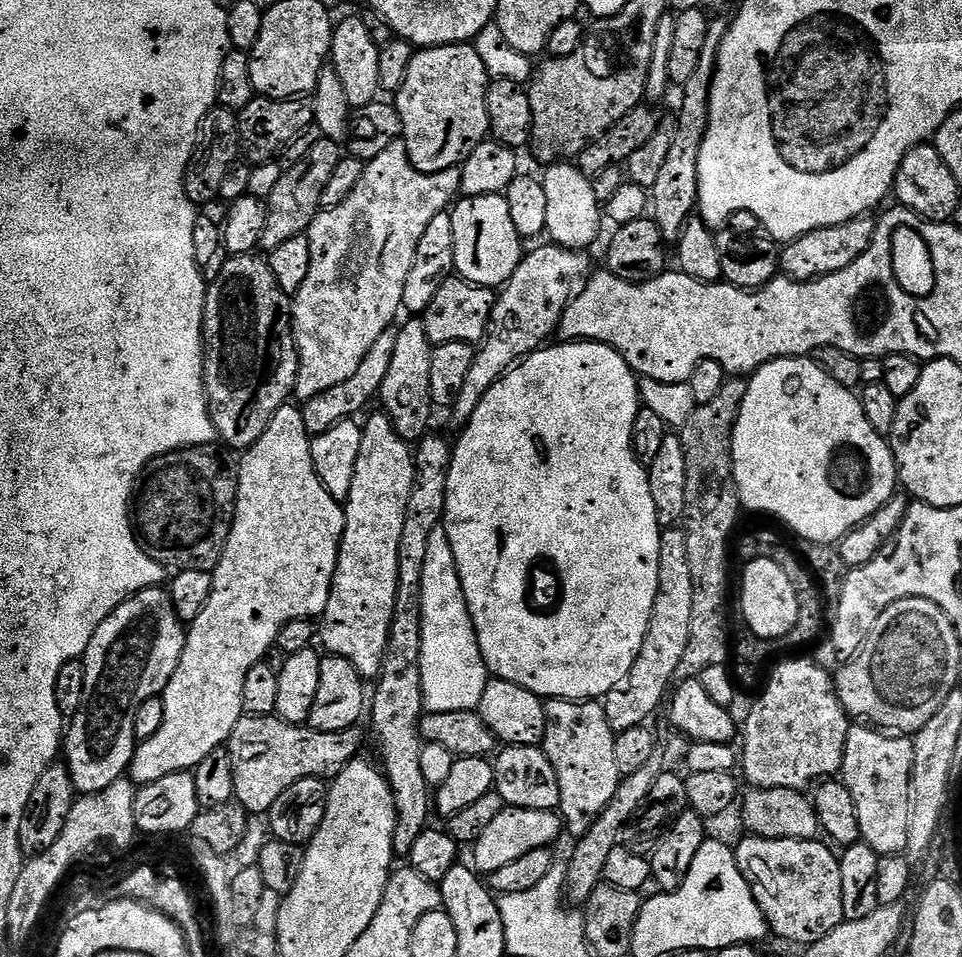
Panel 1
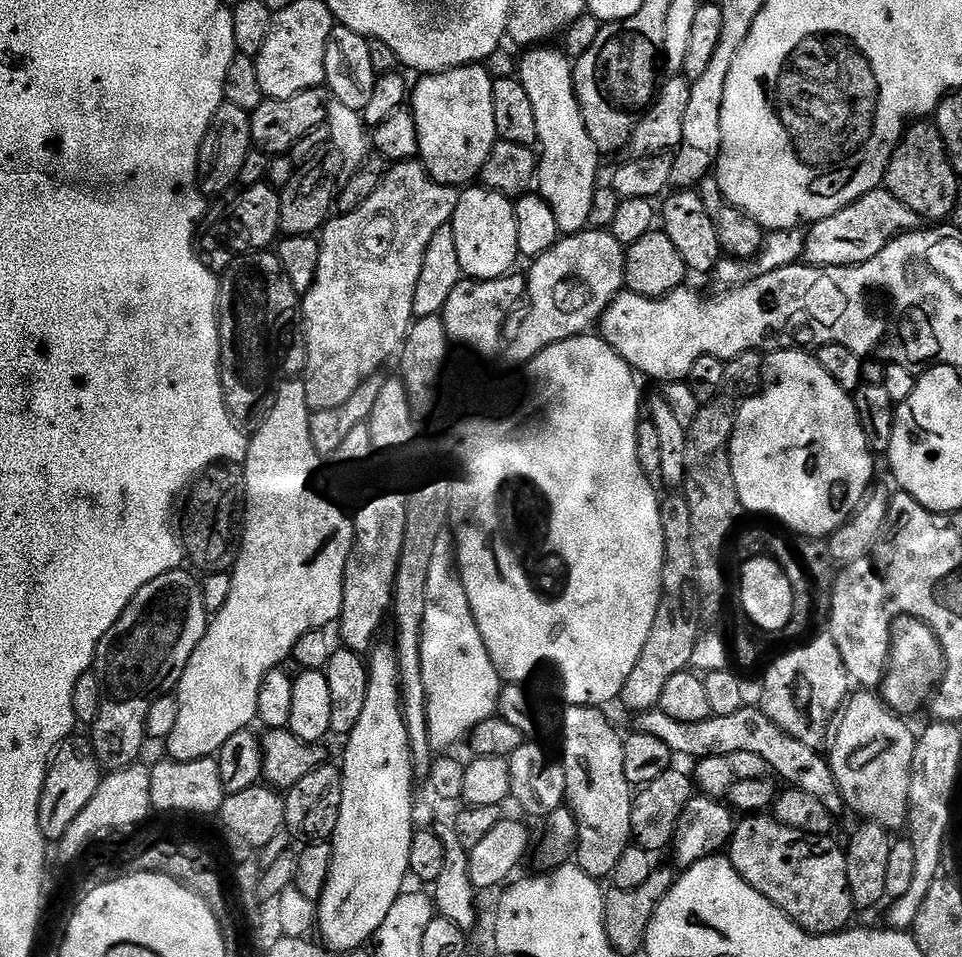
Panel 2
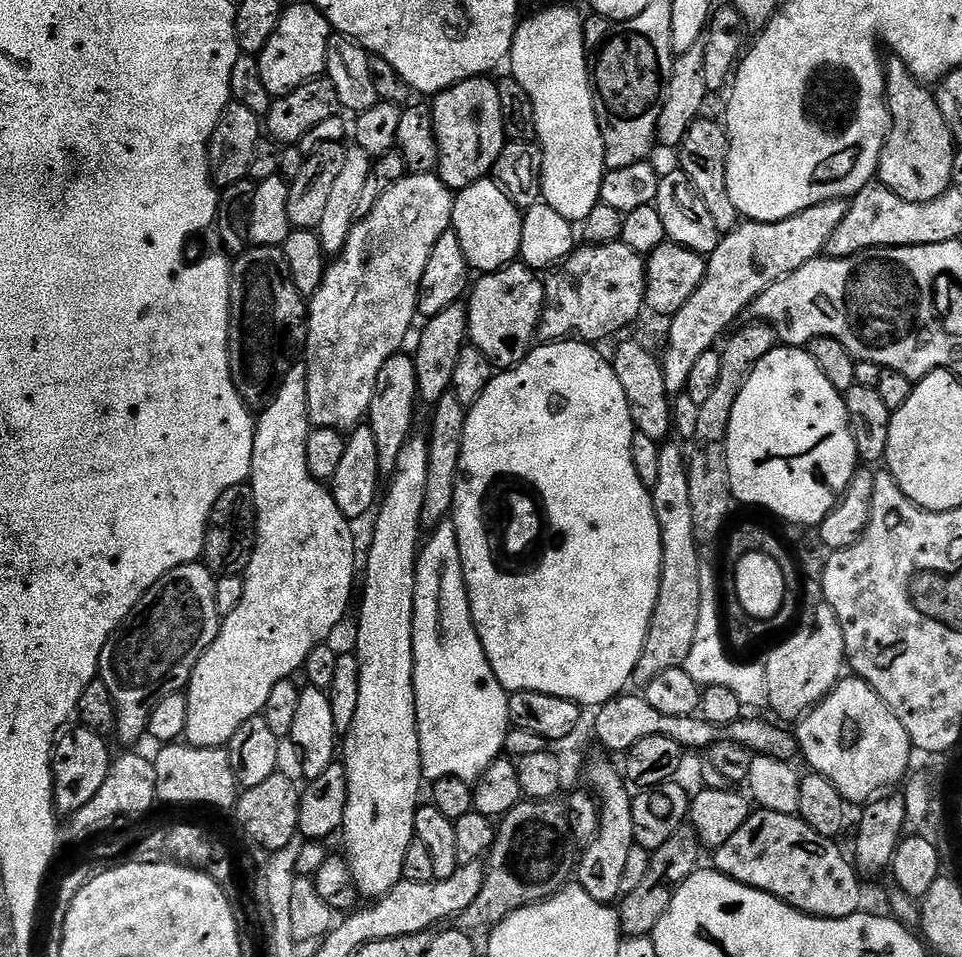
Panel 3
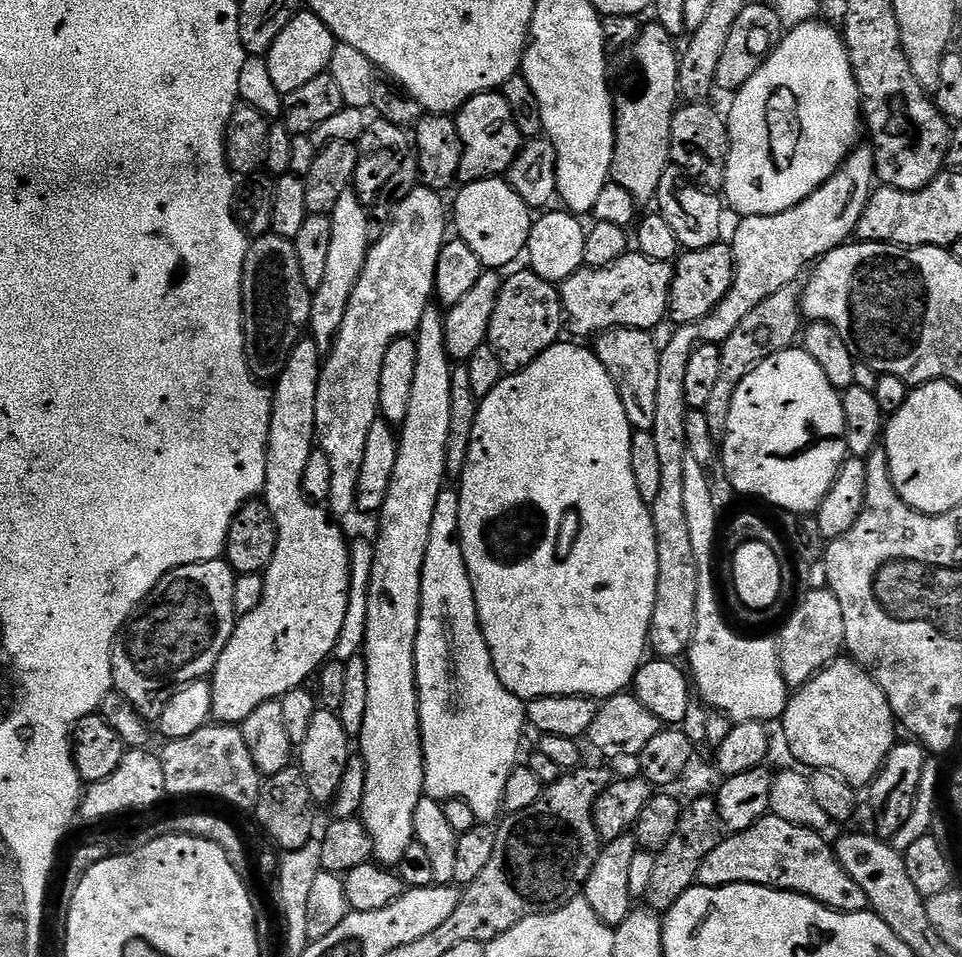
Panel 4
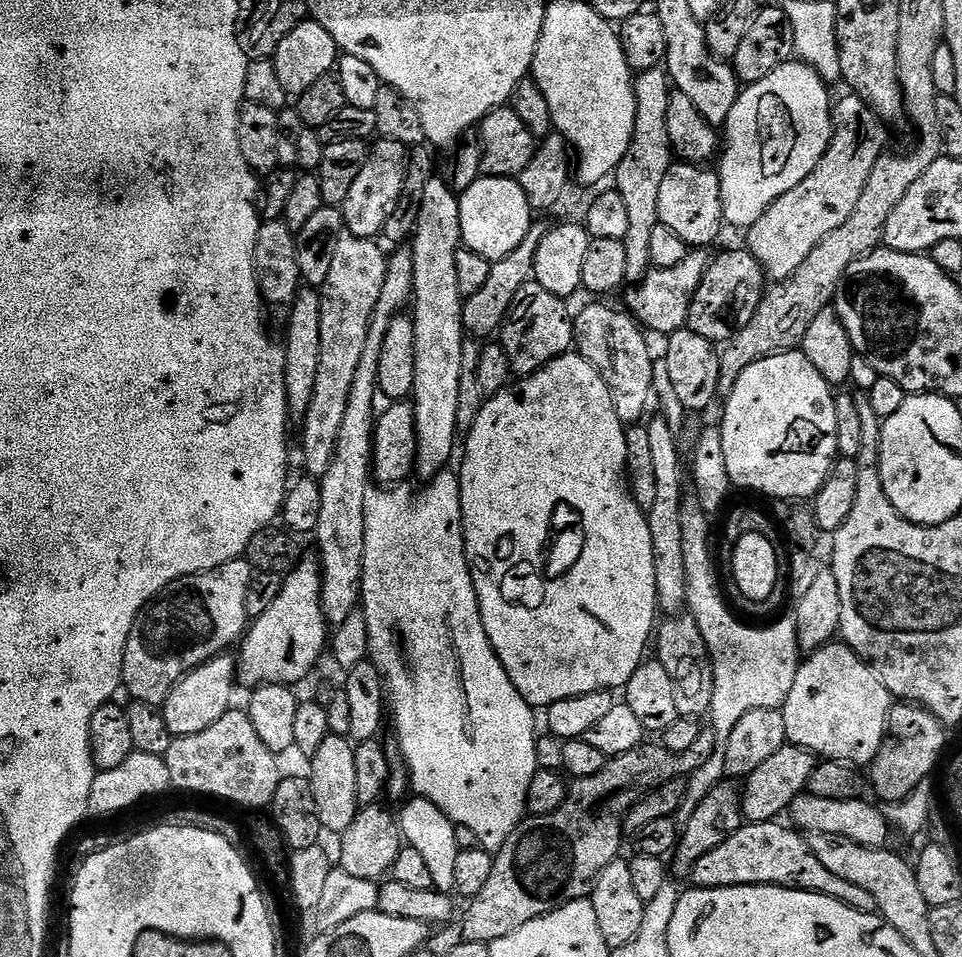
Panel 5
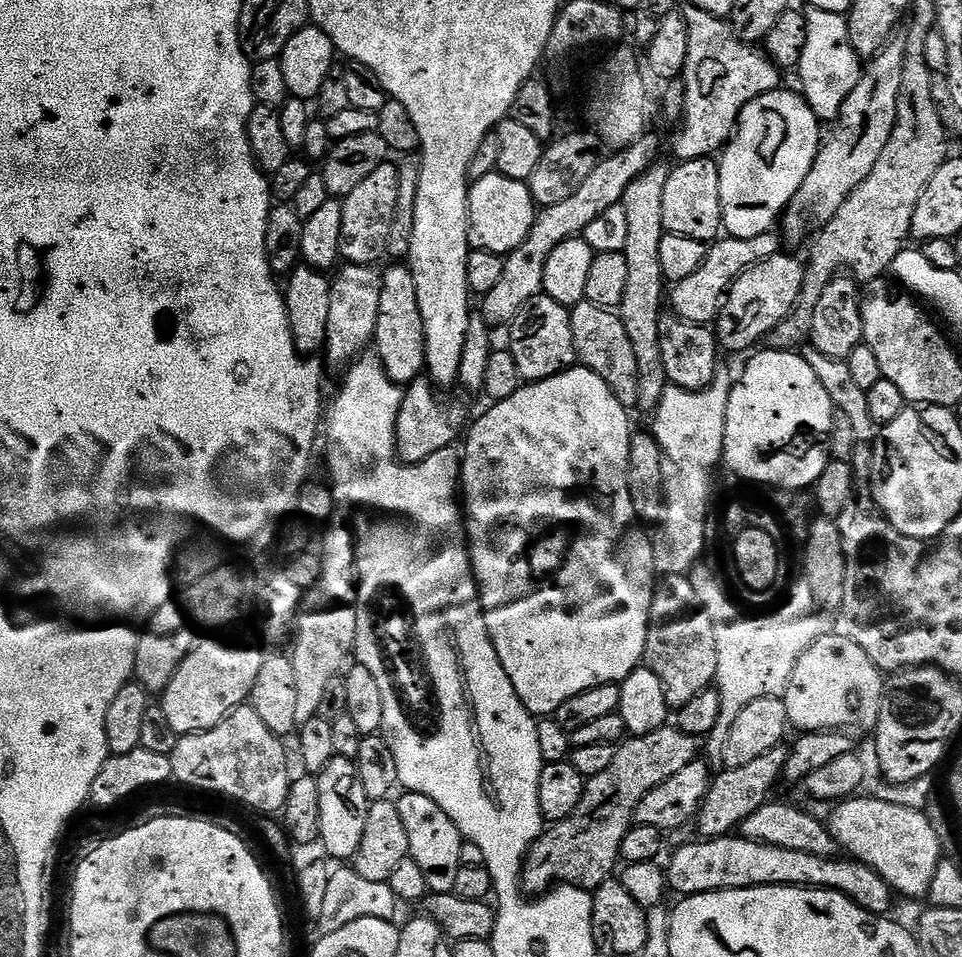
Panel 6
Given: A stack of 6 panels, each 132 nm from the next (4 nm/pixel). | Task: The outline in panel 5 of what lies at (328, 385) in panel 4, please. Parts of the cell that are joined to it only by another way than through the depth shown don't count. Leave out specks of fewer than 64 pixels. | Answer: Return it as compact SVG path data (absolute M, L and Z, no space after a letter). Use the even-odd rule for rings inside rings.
M401 250L391 253L388 261L388 273L386 282L382 290L382 296L378 298L376 313L370 326L370 334L366 338L366 348L362 350L362 360L358 362L358 368L354 370L354 384L350 386L350 398L346 402L346 418L342 418L342 430L338 434L338 446L334 450L334 458L326 470L324 476L319 477L320 489L322 490L322 511L318 518L318 526L314 533L316 544L320 547L318 563L322 573L322 606L324 607L324 617L329 625L339 625L341 615L334 614L334 600L336 596L353 595L354 579L356 575L364 572L364 543L366 542L366 522L364 521L364 511L366 510L366 498L370 491L370 481L372 474L372 429L374 427L374 417L377 415L376 400L378 401L378 354L382 354L382 341L386 339L386 330L390 330L390 322L401 311L400 308L412 300L412 287L414 286L414 262L412 261L411 251Z

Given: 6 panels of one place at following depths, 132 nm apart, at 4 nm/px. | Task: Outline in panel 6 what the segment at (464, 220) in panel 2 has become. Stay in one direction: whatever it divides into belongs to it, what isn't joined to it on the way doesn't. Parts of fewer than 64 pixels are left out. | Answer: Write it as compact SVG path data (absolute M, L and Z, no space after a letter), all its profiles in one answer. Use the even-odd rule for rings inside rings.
M499 171L491 172L486 178L475 181L468 189L468 242L475 251L493 252L505 257L530 234L530 226L534 226L538 205L532 199L532 192L523 180L506 178Z

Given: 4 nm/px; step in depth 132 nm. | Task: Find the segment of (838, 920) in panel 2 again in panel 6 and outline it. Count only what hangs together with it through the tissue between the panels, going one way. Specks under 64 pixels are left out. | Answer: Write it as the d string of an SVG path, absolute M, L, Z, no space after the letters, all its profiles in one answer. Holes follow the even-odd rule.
M729 834L727 836L718 836L715 838L700 838L695 842L681 846L671 853L673 855L666 860L666 871L668 874L668 887L673 893L677 892L677 897L683 898L685 896L697 896L698 894L706 894L707 892L725 892L726 890L738 890L739 888L765 888L766 886L782 886L783 888L825 888L831 892L842 894L846 898L850 898L860 908L864 908L870 914L875 916L888 916L891 913L892 899L894 893L889 884L884 881L876 872L875 868L871 868L869 864L864 864L860 860L851 858L833 858L831 856L819 856L818 854L802 854L802 850L782 850L782 846L770 846L763 844L757 840L748 840L746 837L739 834Z

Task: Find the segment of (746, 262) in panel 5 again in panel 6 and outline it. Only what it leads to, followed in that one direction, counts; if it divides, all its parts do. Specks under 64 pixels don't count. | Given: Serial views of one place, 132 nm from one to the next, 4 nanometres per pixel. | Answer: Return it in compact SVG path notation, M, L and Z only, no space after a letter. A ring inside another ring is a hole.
M777 254L758 261L754 266L750 266L742 275L735 280L731 288L728 290L727 296L724 297L724 302L720 306L720 314L714 321L714 331L717 340L720 341L720 347L725 353L728 352L744 352L755 349L756 343L763 341L775 328L779 326L792 314L796 308L796 303L800 297L802 290L802 282L804 281L805 265L800 264L792 256L784 256L785 254Z

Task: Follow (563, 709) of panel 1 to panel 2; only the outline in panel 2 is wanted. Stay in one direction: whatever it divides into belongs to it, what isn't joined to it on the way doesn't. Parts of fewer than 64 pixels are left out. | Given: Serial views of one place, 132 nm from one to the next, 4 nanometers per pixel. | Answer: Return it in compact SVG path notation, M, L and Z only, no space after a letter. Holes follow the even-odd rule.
M568 706L564 712L562 763L566 774L566 807L574 814L578 838L574 863L595 880L611 877L618 858L633 843L632 798L634 786L626 778L624 740L600 706Z

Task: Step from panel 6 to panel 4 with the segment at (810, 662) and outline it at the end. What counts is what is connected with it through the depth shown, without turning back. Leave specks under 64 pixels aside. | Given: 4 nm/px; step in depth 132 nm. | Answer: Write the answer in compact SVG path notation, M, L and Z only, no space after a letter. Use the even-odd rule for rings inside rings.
M837 658L818 673L810 682L795 689L788 697L788 705L782 717L784 740L788 743L788 752L800 765L808 770L834 772L853 788L871 785L880 774L890 750L898 742L896 717L890 710L886 694L870 678L870 674L851 658Z

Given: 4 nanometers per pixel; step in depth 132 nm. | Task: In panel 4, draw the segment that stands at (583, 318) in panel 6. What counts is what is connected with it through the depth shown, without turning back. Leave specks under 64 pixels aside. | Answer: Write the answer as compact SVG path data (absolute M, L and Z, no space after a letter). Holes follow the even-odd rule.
M612 328L595 337L594 351L606 366L606 374L622 398L626 418L637 432L651 432L654 426L654 410L658 403L658 358L660 348L652 341L653 333L642 328Z

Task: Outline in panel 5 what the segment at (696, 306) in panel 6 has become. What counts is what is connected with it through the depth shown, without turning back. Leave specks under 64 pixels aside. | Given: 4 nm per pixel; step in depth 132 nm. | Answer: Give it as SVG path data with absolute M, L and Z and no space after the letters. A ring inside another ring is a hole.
M692 248L688 256L682 262L678 262L678 266L652 268L645 274L643 280L627 289L627 292L629 291L627 311L649 333L664 332L663 334L671 334L685 327L688 322L692 299L698 290L698 286L702 286L702 278L706 274L709 263L710 252L708 248Z

